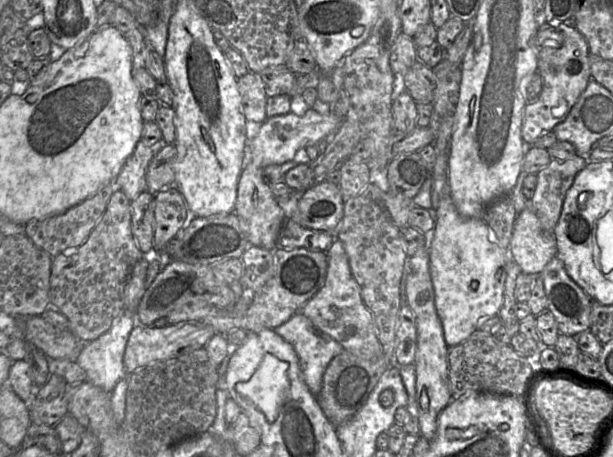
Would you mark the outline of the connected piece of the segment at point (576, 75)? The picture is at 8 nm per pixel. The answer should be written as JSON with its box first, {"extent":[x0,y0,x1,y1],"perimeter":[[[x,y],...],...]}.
{"extent":[522,19,591,146],"perimeter":[[[540,19],[539,30],[553,29],[562,37],[559,47],[550,47],[546,41],[538,42],[536,34],[537,67],[542,77],[542,91],[535,102],[527,102],[522,123],[525,146],[532,146],[542,134],[552,131],[563,122],[591,79],[588,43],[572,22],[546,22]]]}

